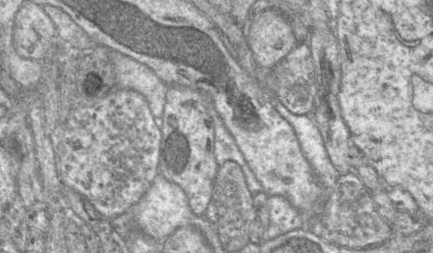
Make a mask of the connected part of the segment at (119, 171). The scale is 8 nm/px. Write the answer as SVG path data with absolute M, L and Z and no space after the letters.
M114 88L103 98L91 105L84 105L83 103L78 103L78 93L76 92L76 106L72 107L65 121L59 122L55 131L50 136L55 152L57 170L63 186L69 187L83 195L91 202L94 208L107 219L113 219L125 213L133 205L137 204L148 191L152 182L158 175L158 163L162 139L159 121L157 122L157 120L152 115L152 112L145 97L134 90Z

